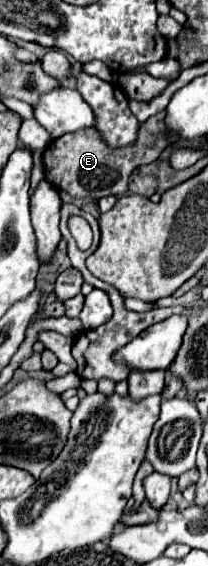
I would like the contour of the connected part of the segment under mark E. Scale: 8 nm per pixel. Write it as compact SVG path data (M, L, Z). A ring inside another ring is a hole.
M158 113L141 123L135 145L129 145L127 149L111 149L107 141L103 141L99 133L95 133L95 129L85 129L53 139L43 153L45 179L55 185L55 189L67 191L71 197L89 197L97 201L105 195L123 195L127 191L127 179L133 169L157 161L157 157L169 143L163 139L163 125L159 125L161 117L163 113Z

